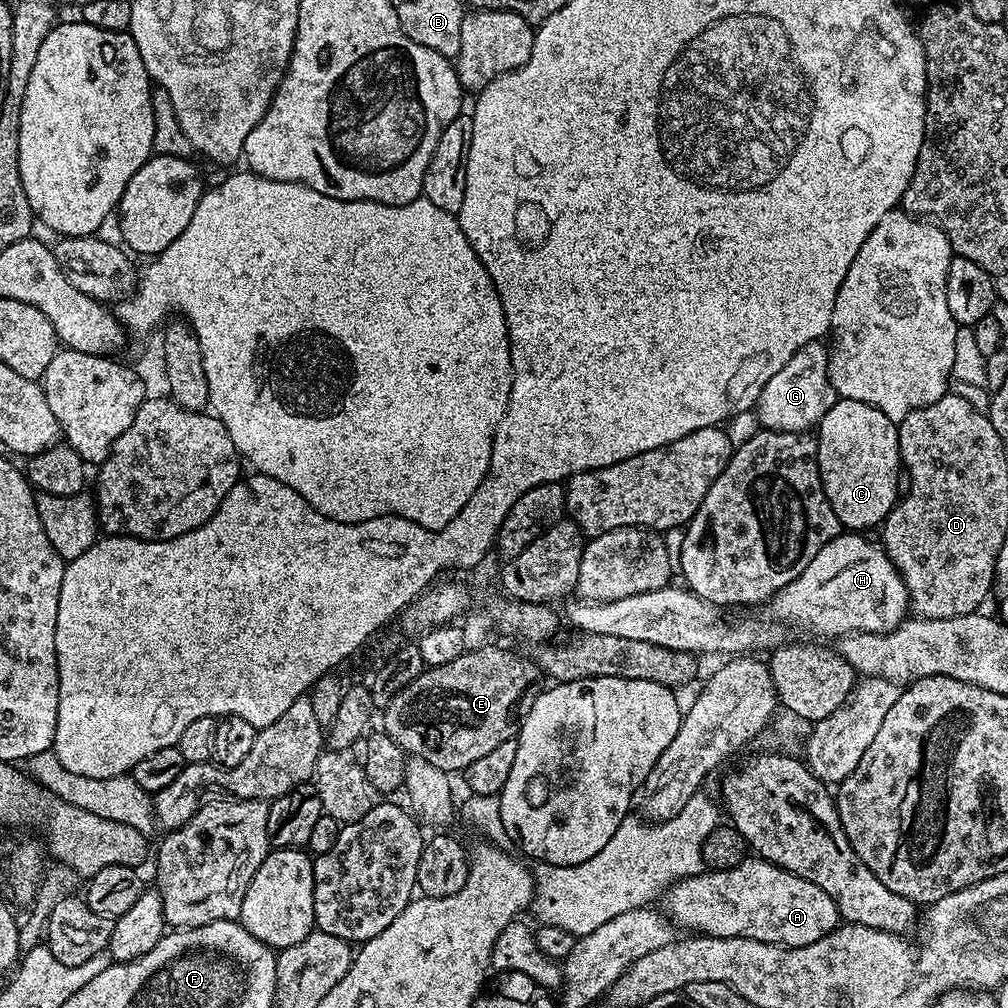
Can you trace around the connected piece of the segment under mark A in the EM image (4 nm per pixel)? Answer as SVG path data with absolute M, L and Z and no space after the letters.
M747 858L733 869L703 870L696 876L672 883L664 889L663 900L664 915L681 929L690 928L686 930L705 936L750 938L767 944L782 944L786 948L810 946L810 942L818 942L823 936L830 935L841 923L840 911L836 909L834 898L830 898L826 890L814 886L814 882L806 878L798 878L782 870L777 864L759 858Z

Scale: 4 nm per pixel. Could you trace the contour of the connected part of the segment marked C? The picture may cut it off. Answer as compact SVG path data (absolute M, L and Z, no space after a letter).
M837 399L836 404L830 406L830 410L821 418L814 439L816 461L820 467L824 493L840 525L848 530L868 530L864 528L872 528L875 524L876 527L883 525L884 519L896 505L898 499L896 480L902 473L897 421L886 418L882 410L866 402Z

